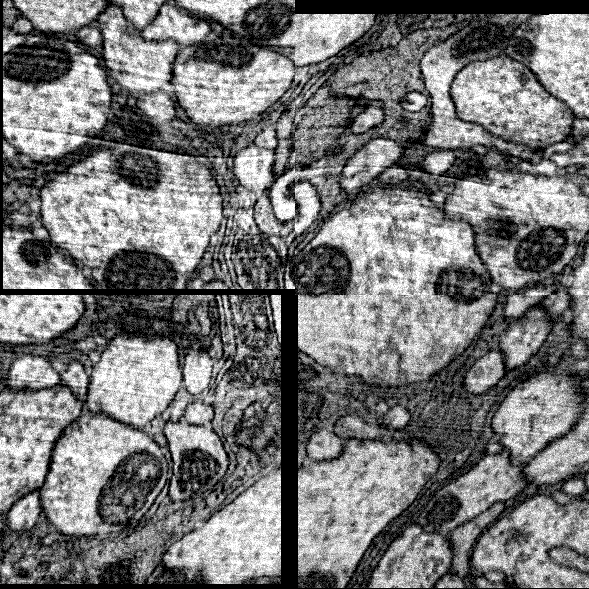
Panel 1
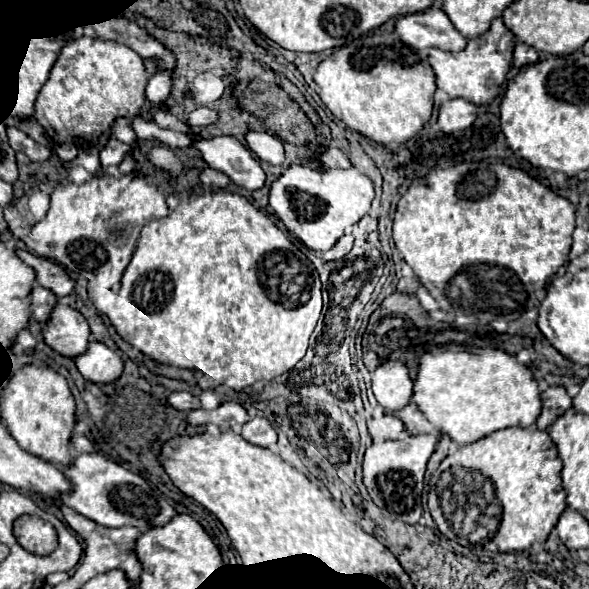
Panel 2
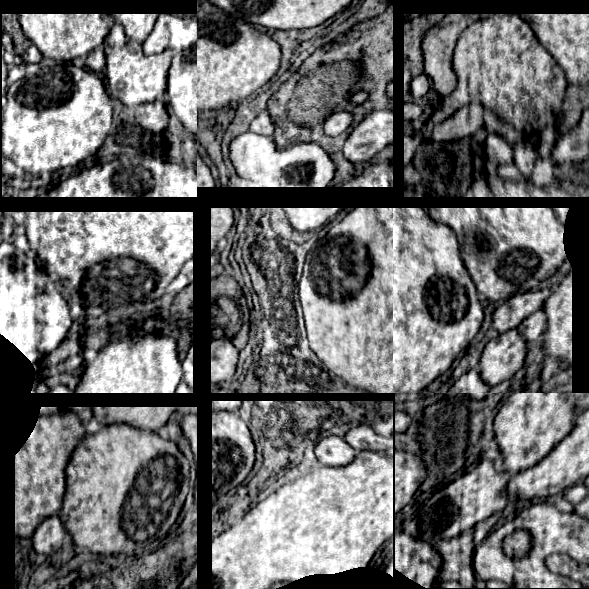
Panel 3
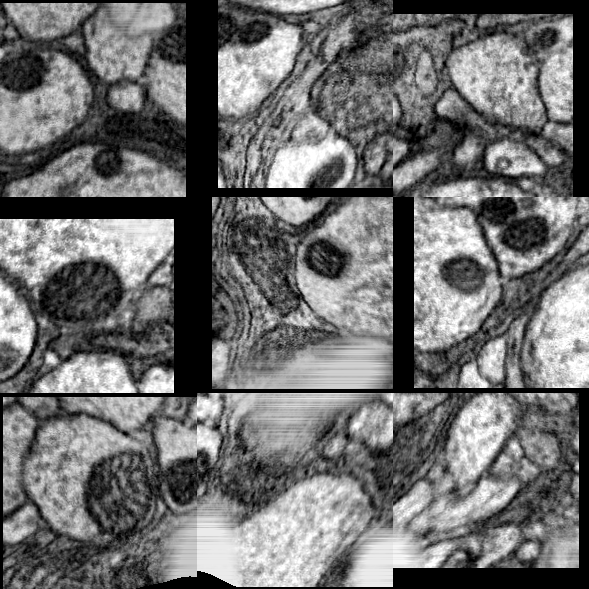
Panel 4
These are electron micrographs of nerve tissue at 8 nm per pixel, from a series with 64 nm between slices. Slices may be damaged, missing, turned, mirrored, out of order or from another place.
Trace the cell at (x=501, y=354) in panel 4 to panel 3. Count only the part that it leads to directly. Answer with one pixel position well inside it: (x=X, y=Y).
(x=504, y=357)

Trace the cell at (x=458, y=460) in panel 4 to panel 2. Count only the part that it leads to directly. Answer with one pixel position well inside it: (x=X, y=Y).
(x=33, y=401)

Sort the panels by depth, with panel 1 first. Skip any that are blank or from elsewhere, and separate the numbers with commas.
1, 3, 2, 4

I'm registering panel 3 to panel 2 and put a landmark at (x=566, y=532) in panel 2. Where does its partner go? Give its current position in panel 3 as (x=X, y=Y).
(x=53, y=539)

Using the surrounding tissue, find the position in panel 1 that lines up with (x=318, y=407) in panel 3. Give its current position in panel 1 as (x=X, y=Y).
(x=306, y=405)

